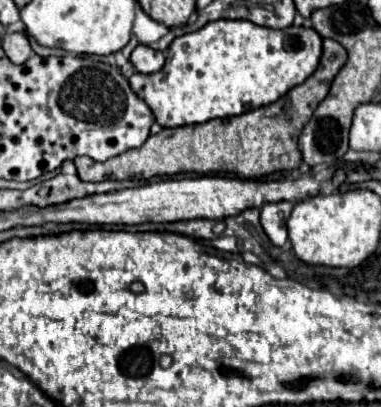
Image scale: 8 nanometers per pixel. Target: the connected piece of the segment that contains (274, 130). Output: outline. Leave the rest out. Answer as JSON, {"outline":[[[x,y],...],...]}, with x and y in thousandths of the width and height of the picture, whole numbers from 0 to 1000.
{"outline":[[[848,98],[848,138],[832,172],[753,236],[722,256],[643,275],[633,285],[570,290],[533,305],[428,314],[412,334],[391,334],[370,364],[333,369],[276,398],[239,393],[234,383],[197,388],[207,437],[223,447],[286,442],[391,442],[402,432],[454,432],[475,423],[554,428],[554,423],[612,423],[633,437],[685,437],[717,423],[764,423],[795,403],[780,339],[801,305],[816,295],[822,270],[869,221],[869,206],[906,157],[906,118],[885,98]]]}

